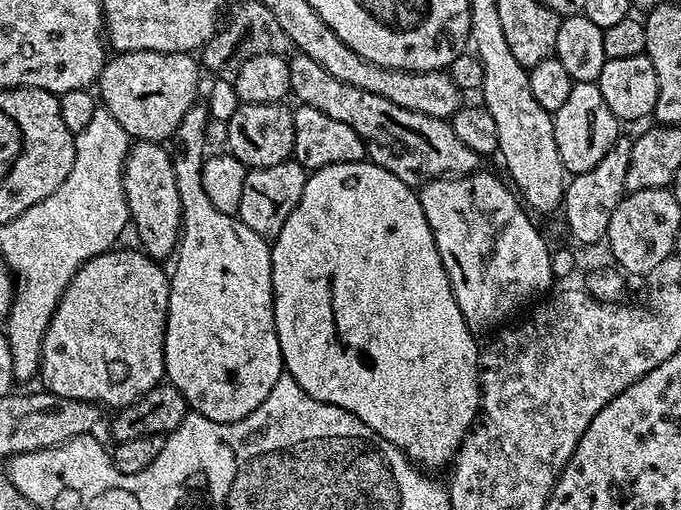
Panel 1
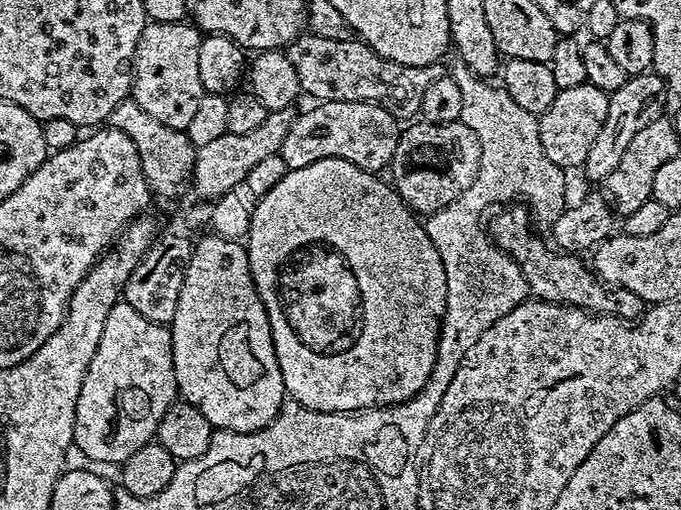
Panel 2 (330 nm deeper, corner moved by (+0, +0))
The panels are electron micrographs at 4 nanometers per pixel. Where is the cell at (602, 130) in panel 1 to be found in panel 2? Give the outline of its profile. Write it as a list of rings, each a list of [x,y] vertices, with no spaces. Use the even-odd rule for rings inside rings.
[[[590,83],[557,91],[554,102],[550,102],[548,109],[538,117],[542,150],[546,158],[550,158],[550,162],[554,162],[562,170],[583,166],[586,154],[590,154],[590,149],[602,130],[602,122],[606,122],[608,98],[609,93],[598,90],[598,86]]]

